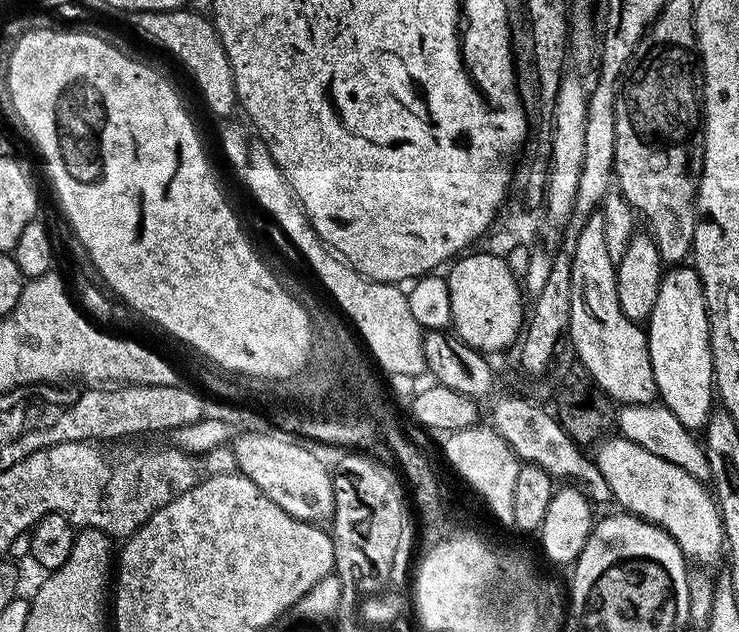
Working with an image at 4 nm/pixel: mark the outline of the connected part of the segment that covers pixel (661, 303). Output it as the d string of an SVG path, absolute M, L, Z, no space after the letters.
M672 266L660 277L658 302L654 302L652 317L646 321L646 333L650 364L653 366L654 382L657 383L659 403L665 404L693 434L705 427L708 417L714 411L714 377L712 374L712 349L708 329L708 311L704 294L706 286L692 266Z

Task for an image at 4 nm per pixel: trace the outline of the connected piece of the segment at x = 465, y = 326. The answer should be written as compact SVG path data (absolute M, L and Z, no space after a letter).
M472 250L461 255L448 270L446 279L455 335L477 352L485 354L500 352L512 343L513 347L521 339L526 324L526 296L507 259L483 250Z

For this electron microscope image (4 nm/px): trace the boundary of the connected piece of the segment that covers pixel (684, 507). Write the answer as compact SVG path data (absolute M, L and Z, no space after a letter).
M623 438L605 439L595 449L594 459L610 486L612 500L620 503L625 513L649 520L668 532L693 565L710 566L722 560L723 522L713 493L704 489L701 481L674 466L674 462L666 462L666 458L658 458L658 454L650 454L650 450Z

